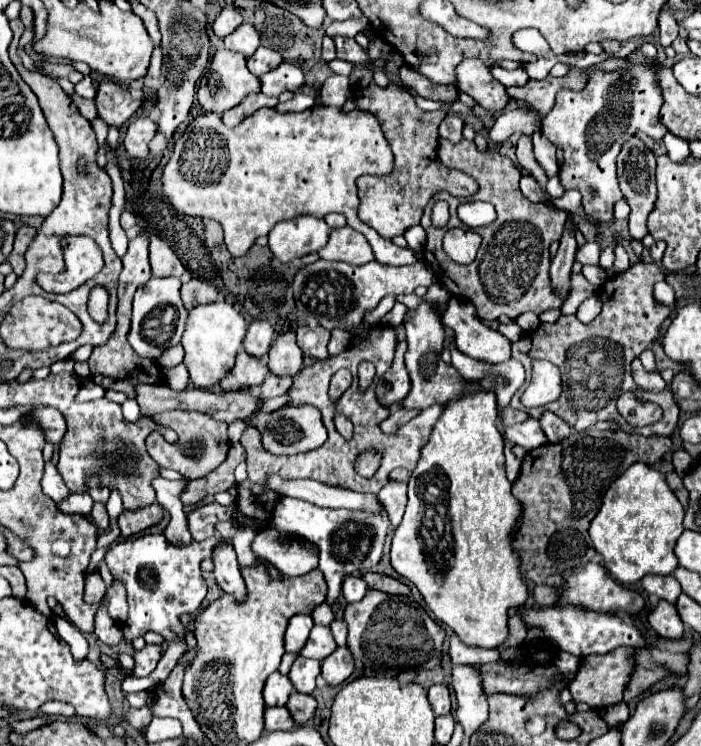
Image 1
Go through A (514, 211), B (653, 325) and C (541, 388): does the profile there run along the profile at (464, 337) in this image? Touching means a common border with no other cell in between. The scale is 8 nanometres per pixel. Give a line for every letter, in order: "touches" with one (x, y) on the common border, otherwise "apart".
A: touches (470, 303)
B: touches (510, 349)
C: apart

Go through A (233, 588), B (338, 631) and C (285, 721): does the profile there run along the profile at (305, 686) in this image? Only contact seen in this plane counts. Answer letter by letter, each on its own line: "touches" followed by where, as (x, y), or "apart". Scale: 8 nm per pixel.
A: apart
B: apart
C: apart

